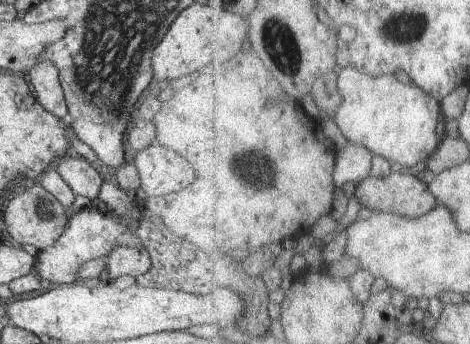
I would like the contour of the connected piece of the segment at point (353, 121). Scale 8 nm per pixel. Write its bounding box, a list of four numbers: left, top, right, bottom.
[336,66,446,167]

